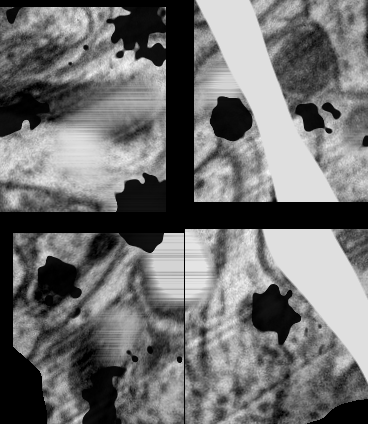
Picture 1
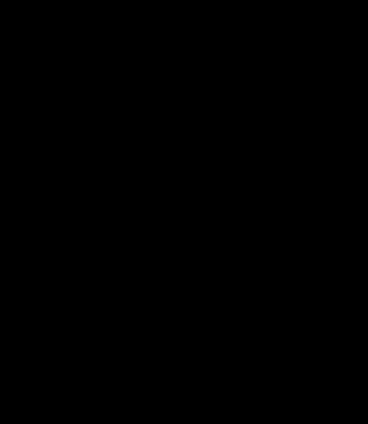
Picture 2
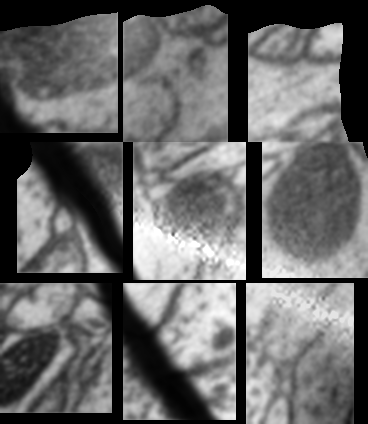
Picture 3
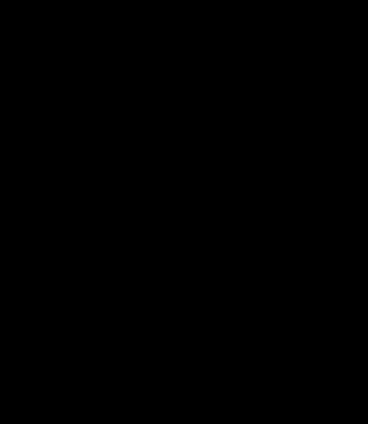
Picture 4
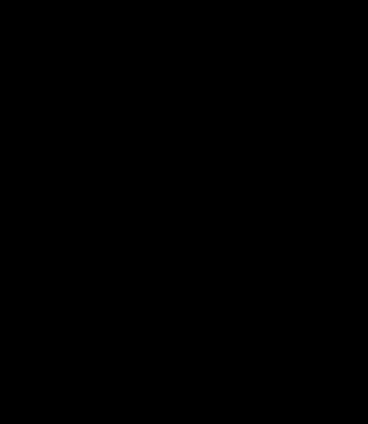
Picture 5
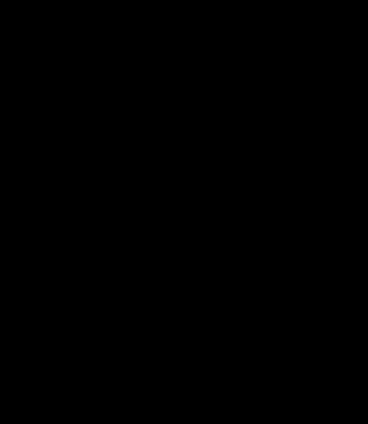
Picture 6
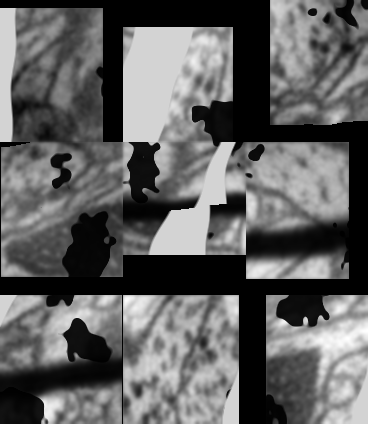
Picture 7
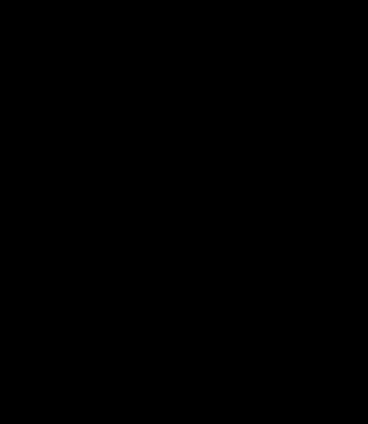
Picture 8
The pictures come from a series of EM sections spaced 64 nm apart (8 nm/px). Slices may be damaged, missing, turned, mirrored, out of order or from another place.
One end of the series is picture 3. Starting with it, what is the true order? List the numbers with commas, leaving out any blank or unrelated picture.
3, 7, 1

